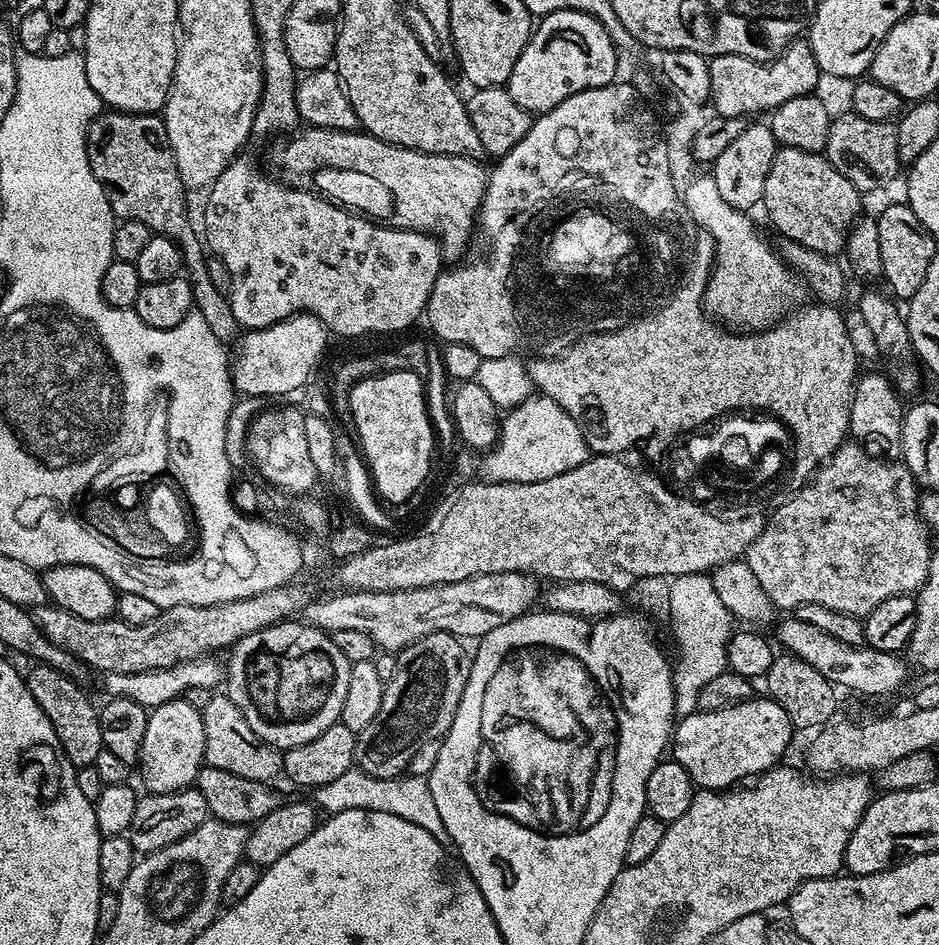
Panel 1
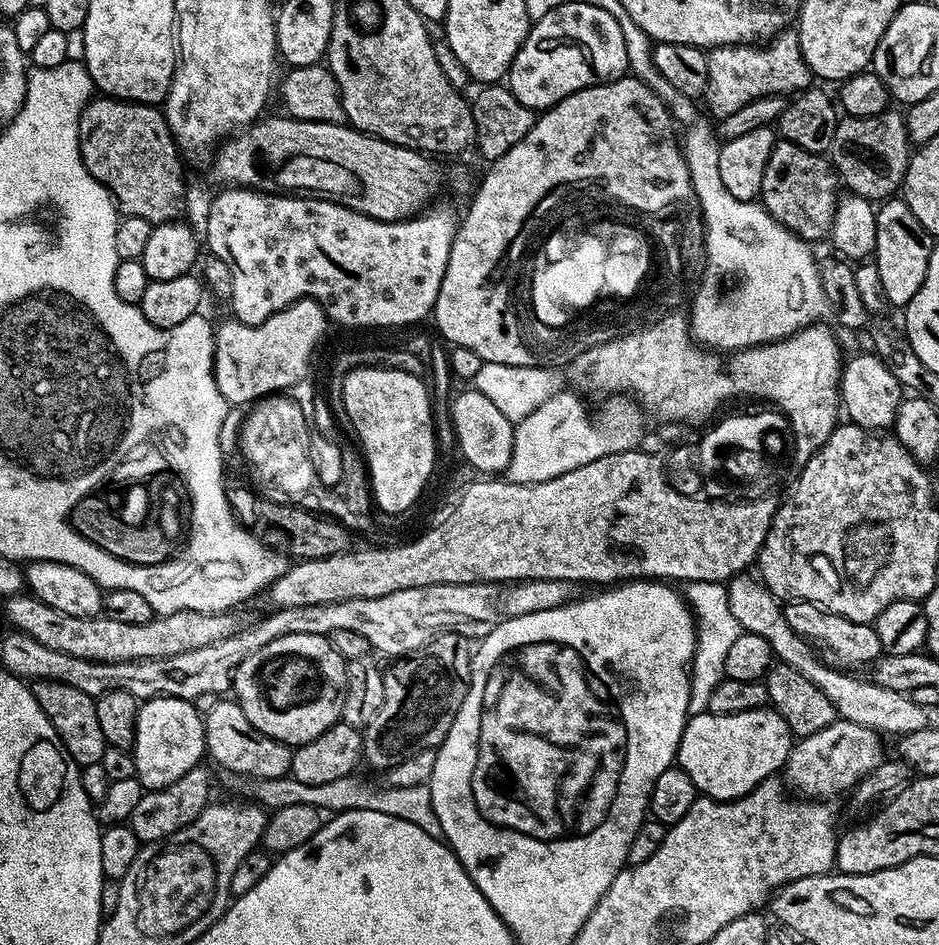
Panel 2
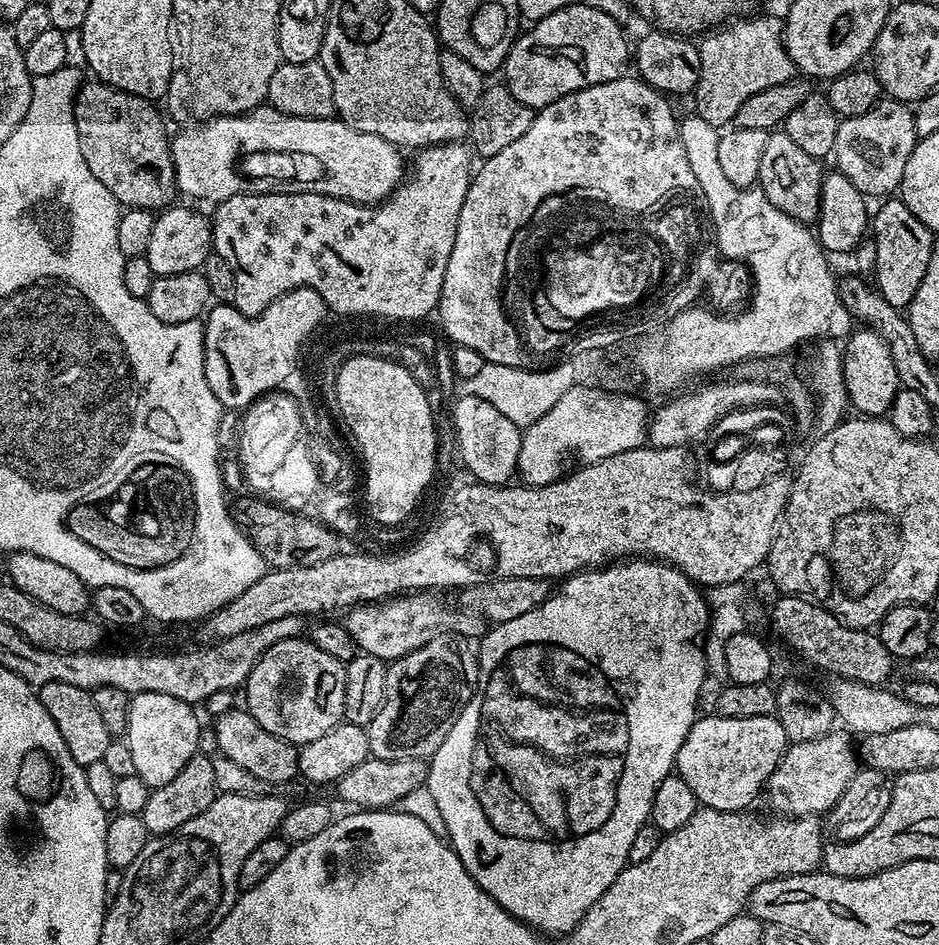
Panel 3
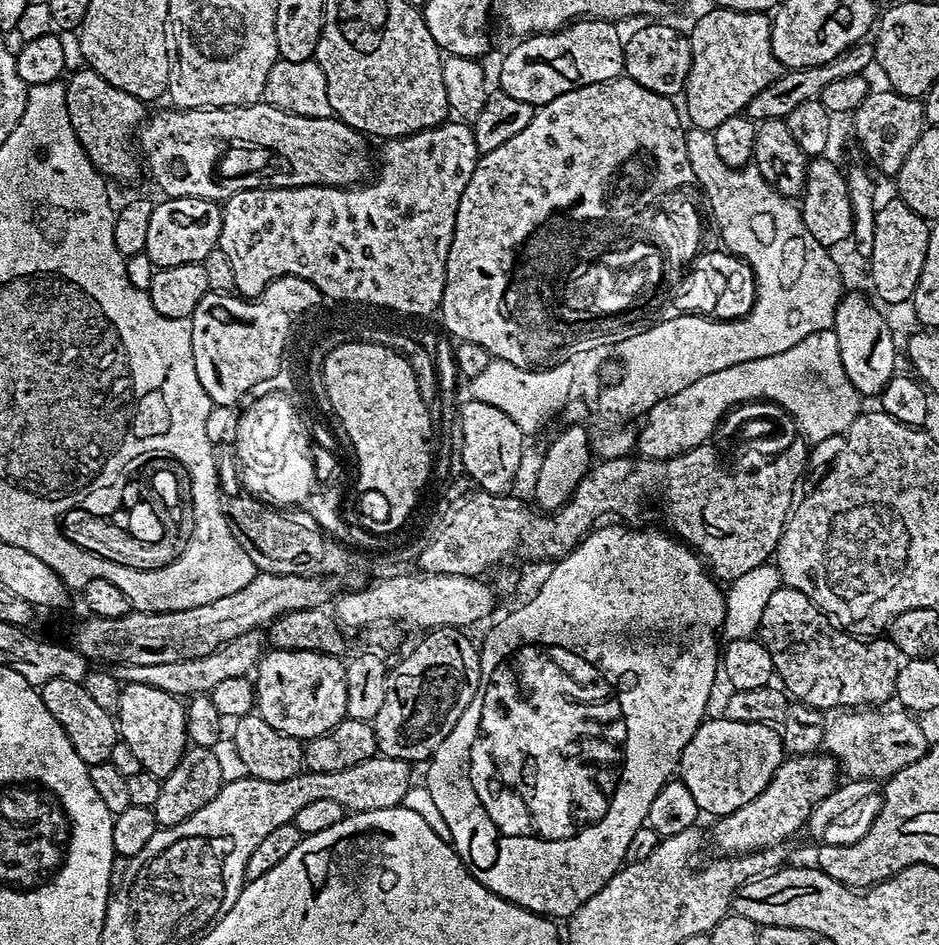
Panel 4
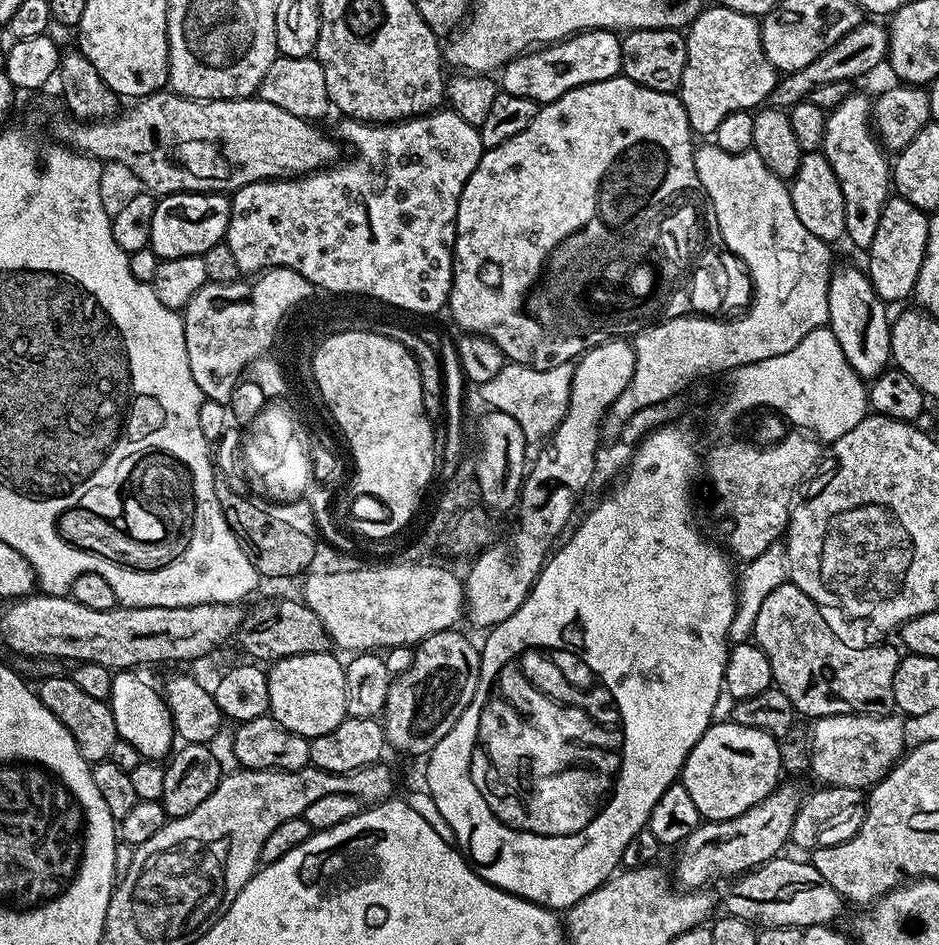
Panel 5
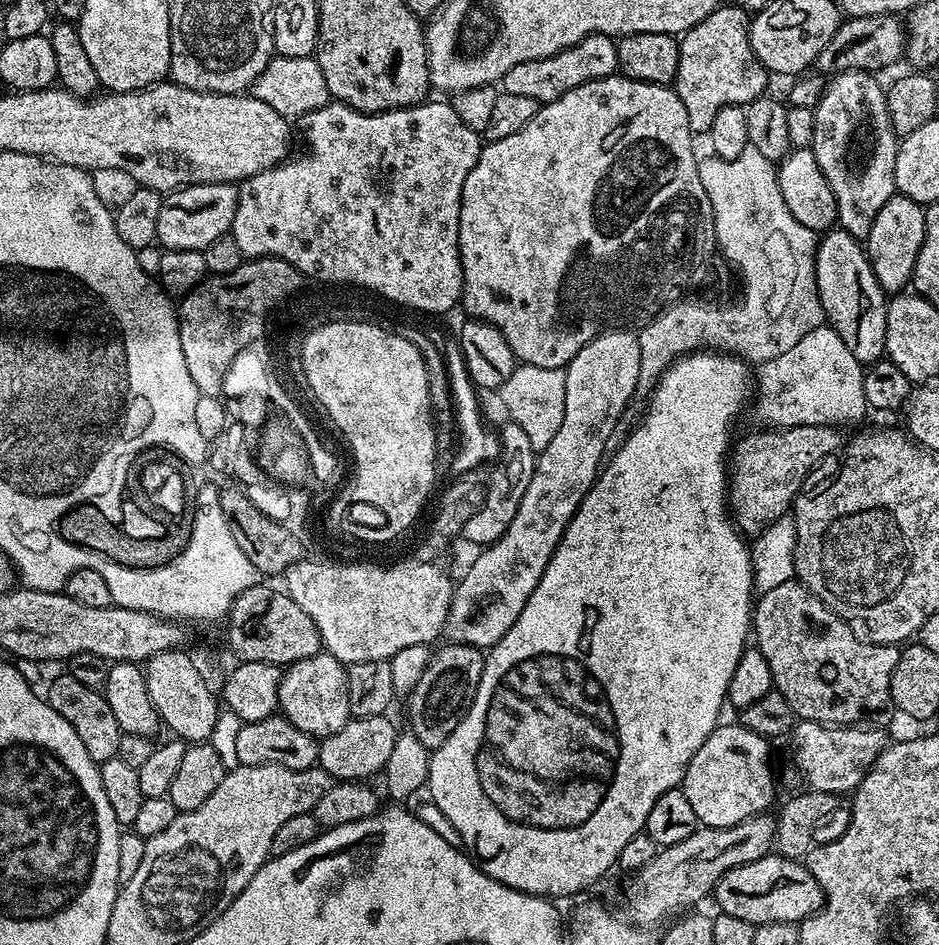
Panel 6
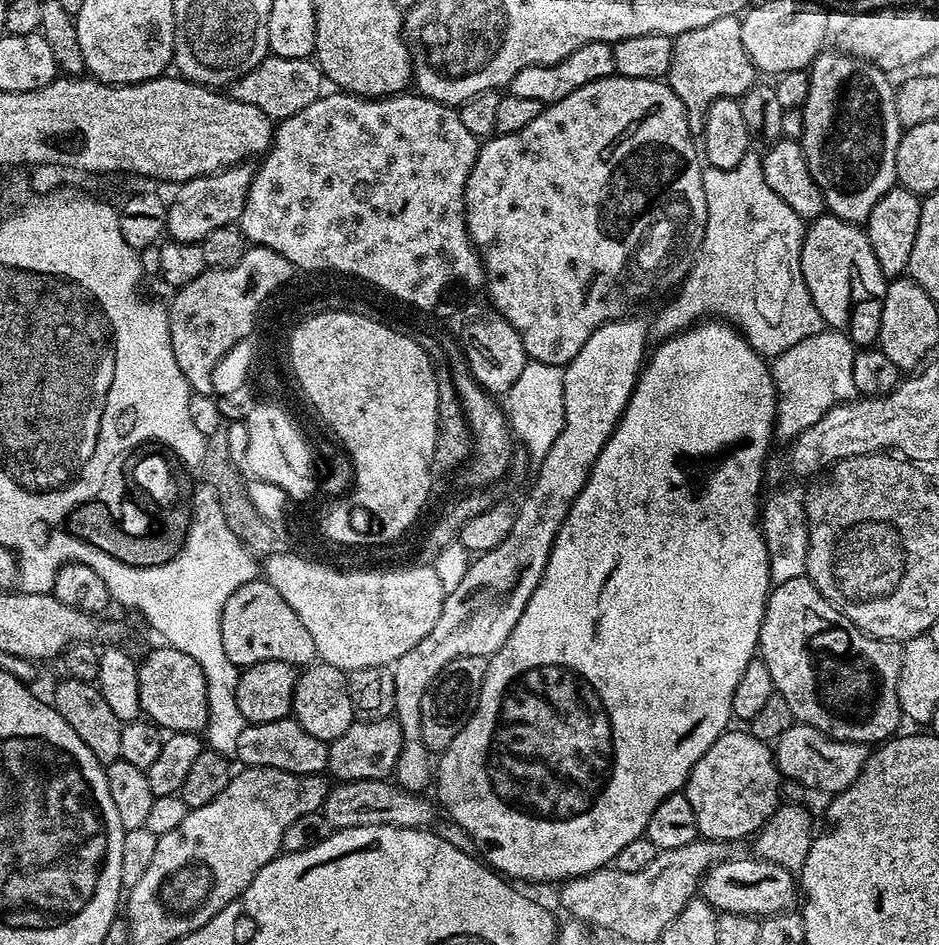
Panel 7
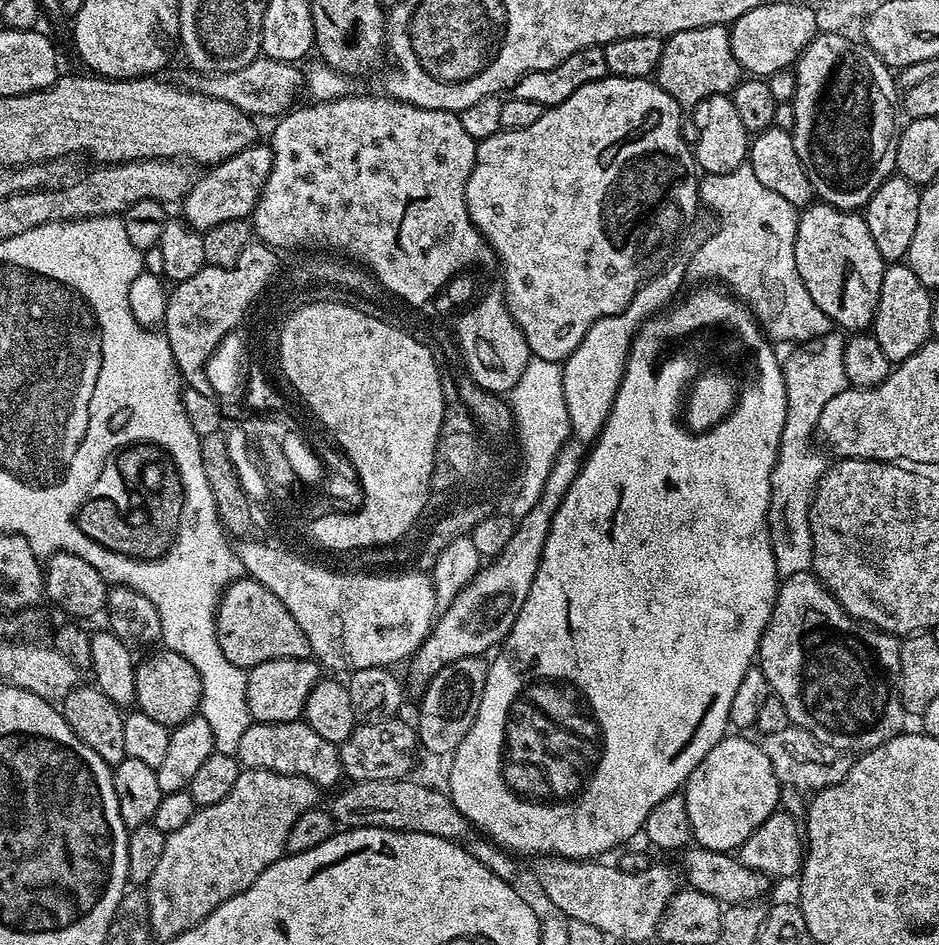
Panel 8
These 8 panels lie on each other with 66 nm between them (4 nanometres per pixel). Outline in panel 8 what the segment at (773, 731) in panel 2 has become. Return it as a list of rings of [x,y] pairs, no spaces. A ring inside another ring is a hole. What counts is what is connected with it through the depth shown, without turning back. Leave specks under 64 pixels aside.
[[[728,734],[723,740],[719,740],[698,762],[698,766],[688,776],[688,782],[682,789],[686,798],[686,810],[690,810],[690,826],[692,827],[693,841],[701,848],[709,848],[715,852],[735,853],[770,818],[772,812],[777,811],[780,803],[780,779],[774,774],[774,766],[770,766],[770,760],[766,758],[764,751],[760,749],[759,743],[754,739],[747,740],[744,734]]]

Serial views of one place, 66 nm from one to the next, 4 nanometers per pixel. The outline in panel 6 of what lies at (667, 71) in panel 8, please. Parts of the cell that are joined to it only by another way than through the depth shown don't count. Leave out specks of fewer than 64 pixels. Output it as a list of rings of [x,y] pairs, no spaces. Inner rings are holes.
[[[735,3],[725,6],[717,6],[702,22],[698,22],[688,32],[679,37],[680,57],[678,58],[678,74],[674,81],[674,87],[678,98],[682,98],[682,106],[686,106],[686,118],[690,122],[693,133],[704,134],[712,127],[714,114],[726,106],[735,104],[747,106],[751,100],[765,95],[770,79],[768,69],[762,66],[762,62],[754,54],[752,39],[748,37],[750,16],[745,9]]]

